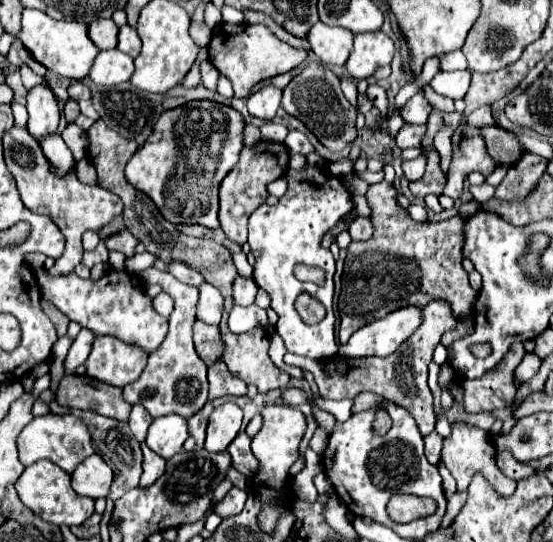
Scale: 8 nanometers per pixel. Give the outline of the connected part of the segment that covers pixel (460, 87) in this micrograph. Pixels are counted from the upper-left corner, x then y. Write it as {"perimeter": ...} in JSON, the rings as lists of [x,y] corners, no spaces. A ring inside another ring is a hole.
{"perimeter":[[[447,71],[447,73],[437,73],[433,79],[431,79],[431,87],[445,95],[445,97],[451,97],[451,99],[463,99],[463,95],[467,93],[469,89],[469,81],[471,81],[471,75],[469,71]]]}

